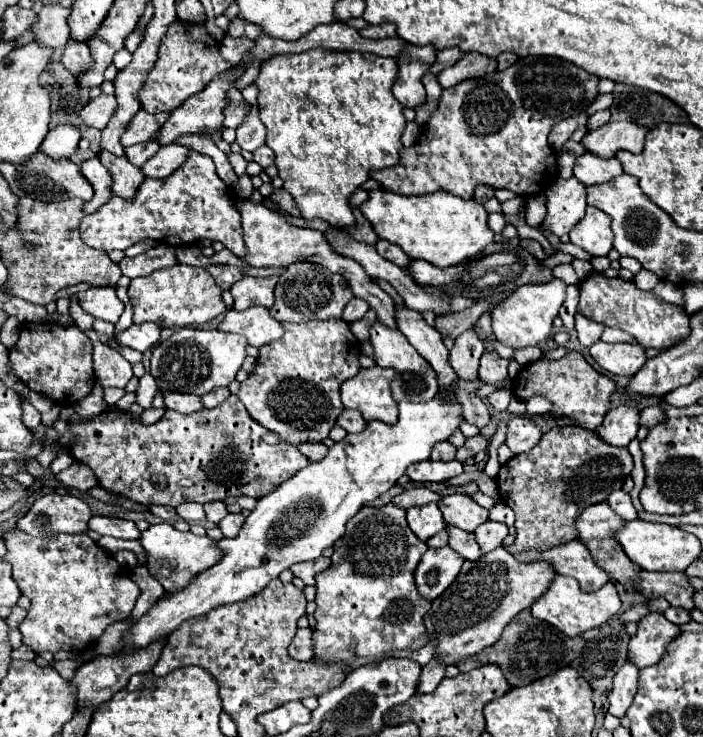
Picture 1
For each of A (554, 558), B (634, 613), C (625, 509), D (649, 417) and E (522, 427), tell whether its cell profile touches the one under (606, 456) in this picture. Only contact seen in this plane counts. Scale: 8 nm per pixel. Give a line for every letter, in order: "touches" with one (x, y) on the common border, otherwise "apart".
A: touches (546, 548)
B: apart
C: touches (611, 492)
D: apart
E: touches (530, 448)

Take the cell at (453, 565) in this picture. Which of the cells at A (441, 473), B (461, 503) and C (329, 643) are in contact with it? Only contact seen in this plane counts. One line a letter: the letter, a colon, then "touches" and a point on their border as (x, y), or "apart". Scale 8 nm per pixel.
A: apart
B: apart
C: touches (414, 580)

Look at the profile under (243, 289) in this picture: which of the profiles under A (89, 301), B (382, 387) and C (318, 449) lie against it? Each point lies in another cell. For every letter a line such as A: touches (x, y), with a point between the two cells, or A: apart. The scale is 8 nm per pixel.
A: apart
B: apart
C: apart

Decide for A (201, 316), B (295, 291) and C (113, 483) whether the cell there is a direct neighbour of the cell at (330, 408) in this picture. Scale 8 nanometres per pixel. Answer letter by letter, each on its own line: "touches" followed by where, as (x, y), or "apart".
A: apart
B: touches (310, 320)
C: touches (262, 424)

